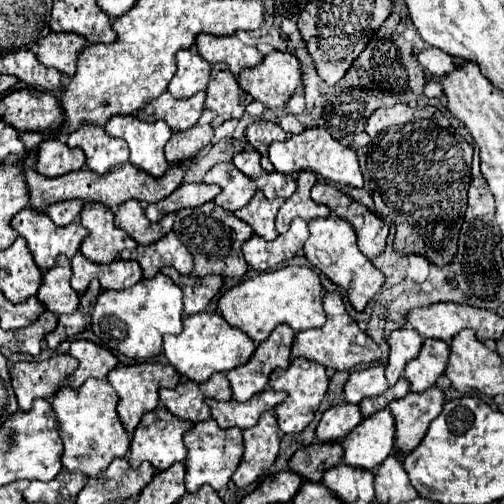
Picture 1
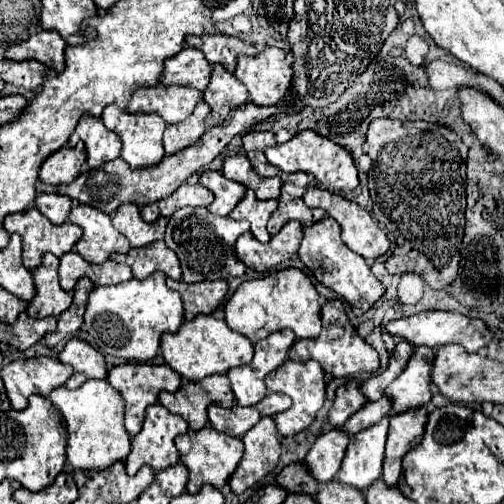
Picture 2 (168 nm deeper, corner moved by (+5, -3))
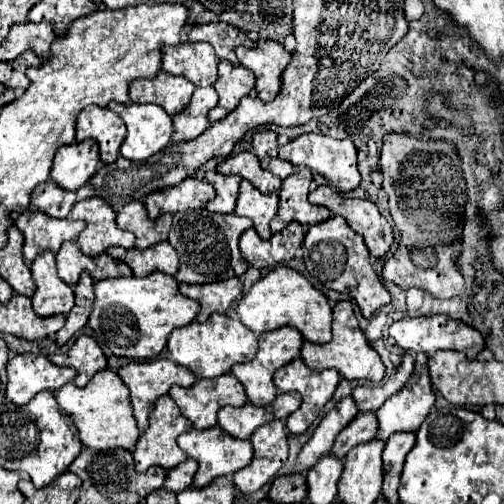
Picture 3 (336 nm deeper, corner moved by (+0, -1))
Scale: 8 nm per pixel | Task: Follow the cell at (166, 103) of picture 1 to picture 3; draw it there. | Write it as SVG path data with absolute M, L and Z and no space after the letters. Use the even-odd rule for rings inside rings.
M158 73L158 79L138 79L130 85L132 103L160 105L168 115L176 115L190 103L194 85L182 77Z

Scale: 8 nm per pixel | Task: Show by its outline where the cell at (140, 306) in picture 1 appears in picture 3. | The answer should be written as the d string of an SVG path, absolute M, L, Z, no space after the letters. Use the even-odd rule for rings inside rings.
M154 271L142 279L132 275L128 279L96 281L94 293L96 299L88 325L94 329L100 343L114 355L140 361L156 357L166 347L170 331L188 325L198 313L198 301L180 295L178 281L162 271Z

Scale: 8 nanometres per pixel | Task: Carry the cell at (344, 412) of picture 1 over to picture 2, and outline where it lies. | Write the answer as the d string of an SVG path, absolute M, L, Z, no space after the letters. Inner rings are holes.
M331 429L317 437L317 441L313 443L311 451L305 457L305 465L319 483L327 483L335 479L347 443L349 437L345 435L343 429Z

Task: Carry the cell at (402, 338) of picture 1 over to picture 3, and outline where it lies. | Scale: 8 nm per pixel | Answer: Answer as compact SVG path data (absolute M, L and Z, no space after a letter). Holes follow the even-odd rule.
M404 351L404 361L402 361L402 365L398 367L396 375L394 375L388 383L384 383L384 385L372 385L372 387L356 387L356 389L354 389L352 397L356 399L358 409L360 409L360 411L376 411L378 407L382 407L382 403L384 403L390 395L394 395L396 391L400 391L400 389L406 385L406 381L408 381L408 377L410 377L412 369L414 369L412 353L410 353L410 351Z

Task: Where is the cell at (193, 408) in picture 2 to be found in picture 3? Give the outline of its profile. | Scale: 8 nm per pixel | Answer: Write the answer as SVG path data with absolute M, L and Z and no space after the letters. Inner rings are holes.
M226 373L214 379L198 379L190 389L174 385L168 395L182 409L182 415L192 421L194 429L208 429L218 423L218 409L232 405L240 385L234 375Z

